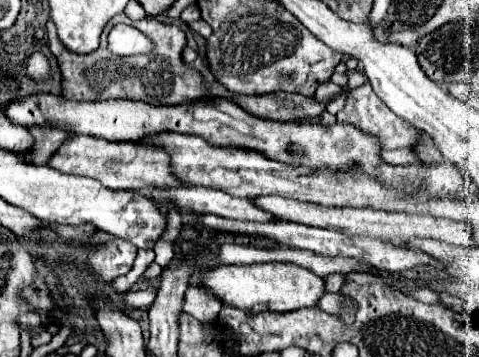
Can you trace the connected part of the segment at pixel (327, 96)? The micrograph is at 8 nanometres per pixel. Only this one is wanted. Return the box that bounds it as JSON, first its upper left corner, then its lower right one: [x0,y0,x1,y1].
[314,80,340,102]

